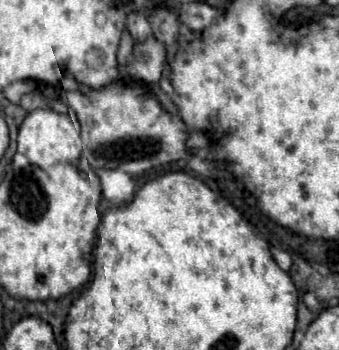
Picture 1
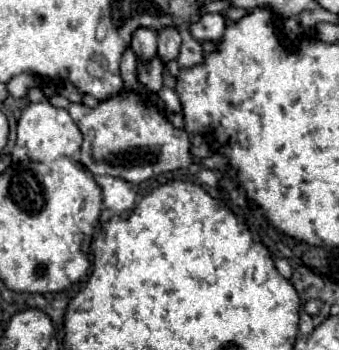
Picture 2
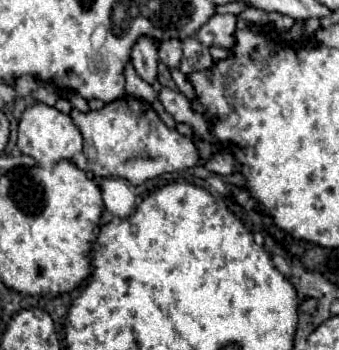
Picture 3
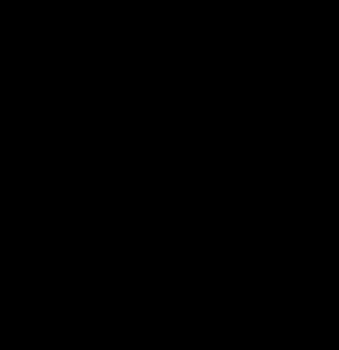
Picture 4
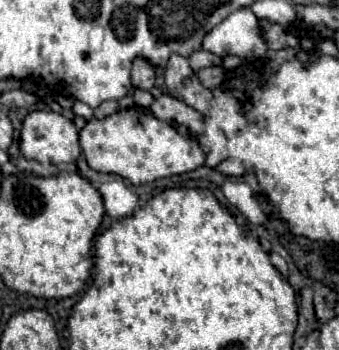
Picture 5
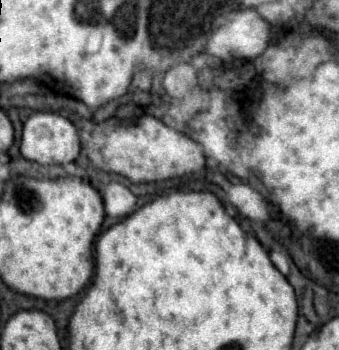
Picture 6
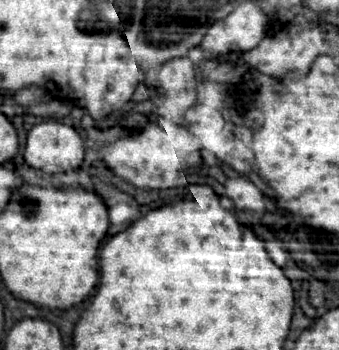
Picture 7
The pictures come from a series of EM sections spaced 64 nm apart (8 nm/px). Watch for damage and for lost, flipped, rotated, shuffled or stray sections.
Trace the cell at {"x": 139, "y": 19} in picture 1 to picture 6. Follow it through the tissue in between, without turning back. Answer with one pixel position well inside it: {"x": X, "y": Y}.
{"x": 142, "y": 82}

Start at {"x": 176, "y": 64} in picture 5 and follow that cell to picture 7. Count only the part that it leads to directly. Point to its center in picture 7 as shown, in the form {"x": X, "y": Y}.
{"x": 179, "y": 75}

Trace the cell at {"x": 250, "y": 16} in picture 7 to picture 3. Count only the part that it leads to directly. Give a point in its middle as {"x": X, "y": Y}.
{"x": 218, "y": 32}

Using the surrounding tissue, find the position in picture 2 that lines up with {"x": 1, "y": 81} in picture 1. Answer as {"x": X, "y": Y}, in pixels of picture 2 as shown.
{"x": 0, "y": 73}

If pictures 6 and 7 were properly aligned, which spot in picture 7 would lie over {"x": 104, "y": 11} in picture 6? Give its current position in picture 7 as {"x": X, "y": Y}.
{"x": 108, "y": 19}

